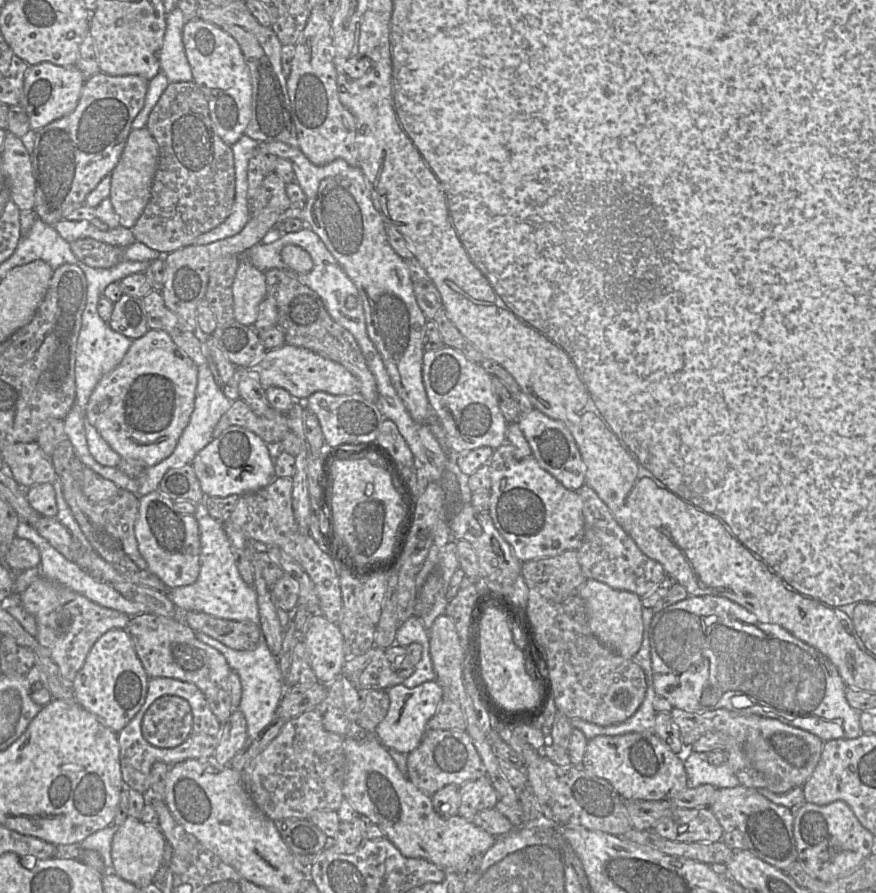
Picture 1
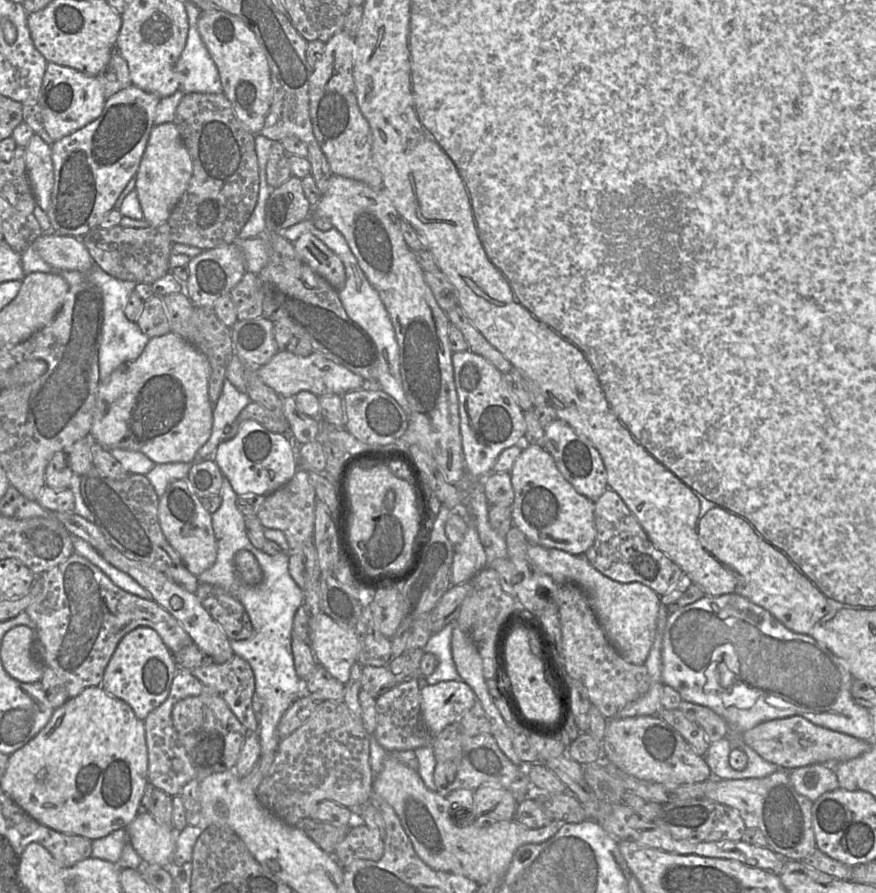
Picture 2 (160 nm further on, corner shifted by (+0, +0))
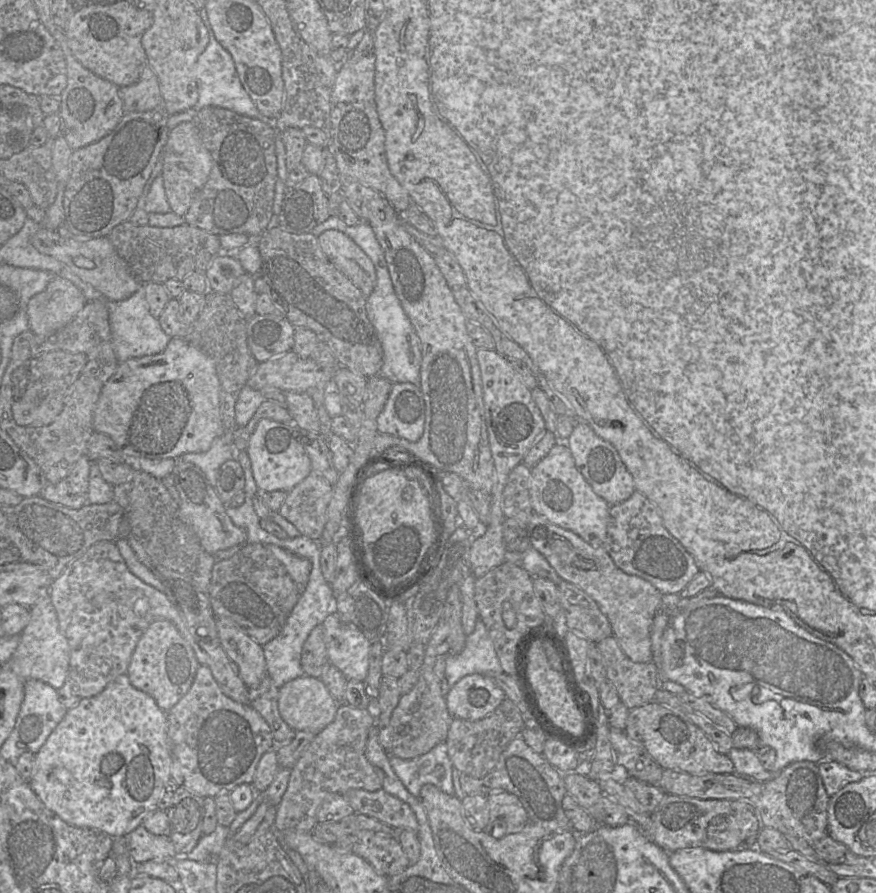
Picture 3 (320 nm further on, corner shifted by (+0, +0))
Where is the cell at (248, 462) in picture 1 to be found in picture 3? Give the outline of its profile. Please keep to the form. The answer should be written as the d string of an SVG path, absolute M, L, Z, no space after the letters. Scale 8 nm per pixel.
M261 419L251 434L246 452L258 493L289 492L311 472L311 461L301 443L302 431L294 423L279 423Z

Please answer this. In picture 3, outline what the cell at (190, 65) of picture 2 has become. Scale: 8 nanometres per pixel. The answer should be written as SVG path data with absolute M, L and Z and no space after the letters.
M205 7L198 10L199 15L209 32L209 42L205 50L198 57L195 64L195 78L199 91L199 99L193 107L196 111L206 106L217 106L230 109L241 115L259 119L265 123L275 126L276 118L264 116L255 106L245 89L243 88L236 72L234 61L228 51L226 51L215 39L211 30Z

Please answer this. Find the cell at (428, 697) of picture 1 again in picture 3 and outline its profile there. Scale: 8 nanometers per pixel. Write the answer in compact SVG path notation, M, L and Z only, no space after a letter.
M479 674L460 679L446 693L452 717L469 721L485 718L505 699L505 693L492 678Z

